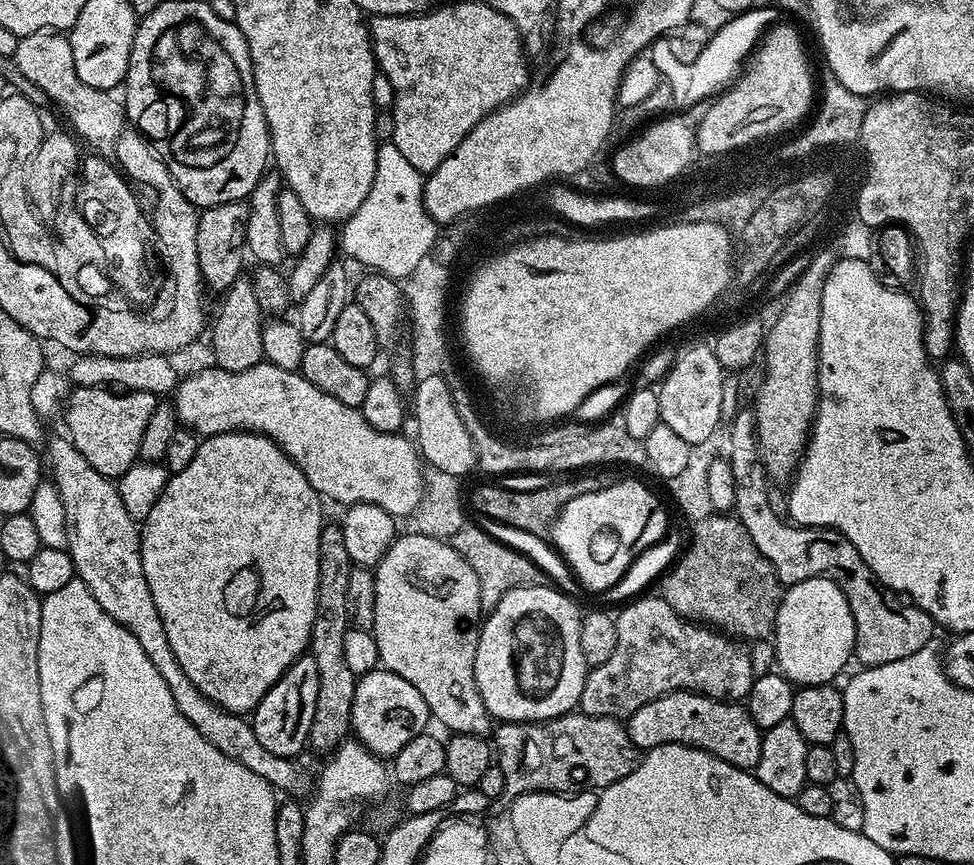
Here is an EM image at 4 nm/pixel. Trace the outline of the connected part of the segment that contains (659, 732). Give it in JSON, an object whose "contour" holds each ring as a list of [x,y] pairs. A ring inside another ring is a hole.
{"contour":[[[671,692],[662,698],[654,698],[654,702],[646,702],[642,710],[628,717],[626,727],[634,746],[641,750],[667,744],[684,744],[687,748],[708,752],[714,758],[722,758],[722,762],[730,762],[730,766],[745,770],[755,770],[758,754],[762,754],[762,729],[756,725],[754,718],[750,718],[747,707],[740,702],[715,700],[700,692]]]}

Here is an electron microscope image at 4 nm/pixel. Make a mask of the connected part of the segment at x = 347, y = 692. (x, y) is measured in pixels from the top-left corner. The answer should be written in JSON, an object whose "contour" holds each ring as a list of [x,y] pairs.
{"contour":[[[325,523],[318,542],[318,598],[310,641],[310,654],[314,662],[318,662],[318,702],[314,702],[314,722],[308,735],[310,748],[323,754],[331,753],[352,728],[354,690],[358,678],[346,662],[343,640],[350,627],[346,614],[346,590],[350,586],[353,567],[339,523]]]}

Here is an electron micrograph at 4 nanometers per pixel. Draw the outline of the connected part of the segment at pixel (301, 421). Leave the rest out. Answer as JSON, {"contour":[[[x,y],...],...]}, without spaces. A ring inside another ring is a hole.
{"contour":[[[261,362],[241,372],[227,372],[213,366],[188,375],[174,389],[176,419],[183,427],[204,438],[223,432],[259,432],[269,436],[299,466],[302,474],[306,474],[310,486],[321,497],[329,496],[346,506],[373,503],[395,518],[405,518],[420,504],[423,495],[420,485],[426,478],[426,468],[417,445],[403,434],[374,430],[360,409],[342,406],[330,394],[322,394],[299,371],[282,370]]]}

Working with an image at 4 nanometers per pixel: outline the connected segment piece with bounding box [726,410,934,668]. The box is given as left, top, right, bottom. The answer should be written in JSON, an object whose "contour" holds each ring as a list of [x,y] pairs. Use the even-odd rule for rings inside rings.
{"contour":[[[737,411],[728,427],[728,453],[726,459],[732,466],[732,477],[736,483],[734,515],[746,526],[754,546],[774,566],[781,585],[791,586],[810,578],[826,578],[842,590],[854,614],[856,627],[855,659],[861,665],[873,668],[886,662],[898,662],[898,658],[910,658],[918,650],[929,647],[932,641],[934,621],[915,604],[905,602],[897,593],[879,580],[866,566],[862,554],[850,541],[834,528],[805,528],[791,522],[772,509],[768,497],[770,481],[760,460],[760,447],[756,437],[755,411]],[[784,520],[785,524],[784,524]],[[904,603],[904,604],[903,604]]]}

